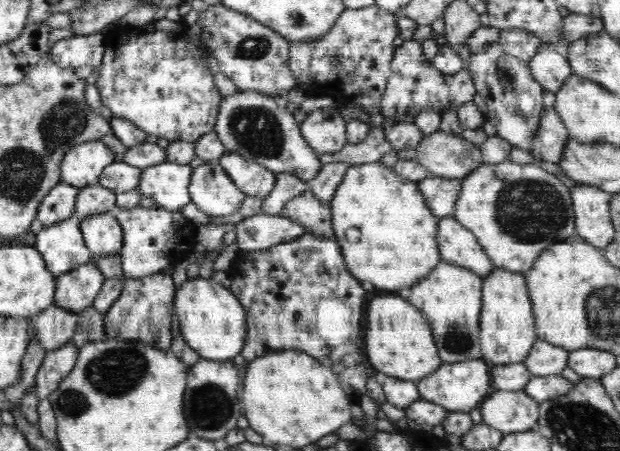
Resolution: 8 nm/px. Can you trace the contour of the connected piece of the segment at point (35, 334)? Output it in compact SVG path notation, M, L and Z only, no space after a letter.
M56 305L49 306L39 314L33 315L31 338L48 351L70 344L78 324L78 313Z

